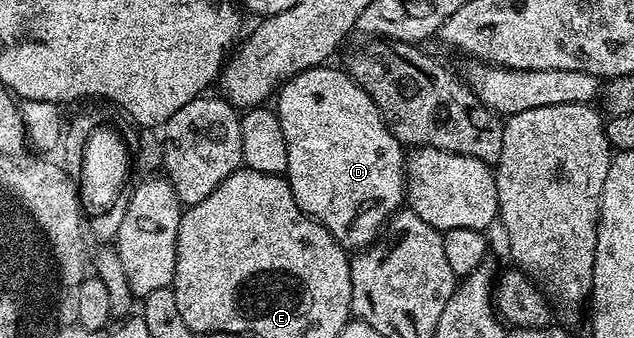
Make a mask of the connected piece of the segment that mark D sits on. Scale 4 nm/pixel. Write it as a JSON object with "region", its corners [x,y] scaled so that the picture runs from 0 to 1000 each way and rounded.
{"region":[[[525,192],[492,198],[478,216],[461,222],[457,234],[451,234],[443,249],[435,272],[434,325],[440,346],[440,370],[446,382],[446,417],[453,417],[453,488],[456,491],[453,527],[459,547],[459,571],[465,583],[472,618],[478,618],[481,636],[497,651],[498,660],[508,660],[522,689],[522,701],[528,701],[528,713],[535,728],[546,737],[574,737],[599,698],[614,645],[634,609],[636,592],[640,586],[642,459],[636,444],[634,423],[615,393],[614,373],[604,358],[591,299],[585,299],[585,287],[579,287],[579,275],[549,216],[543,207],[530,210],[528,201],[519,195]]]}

